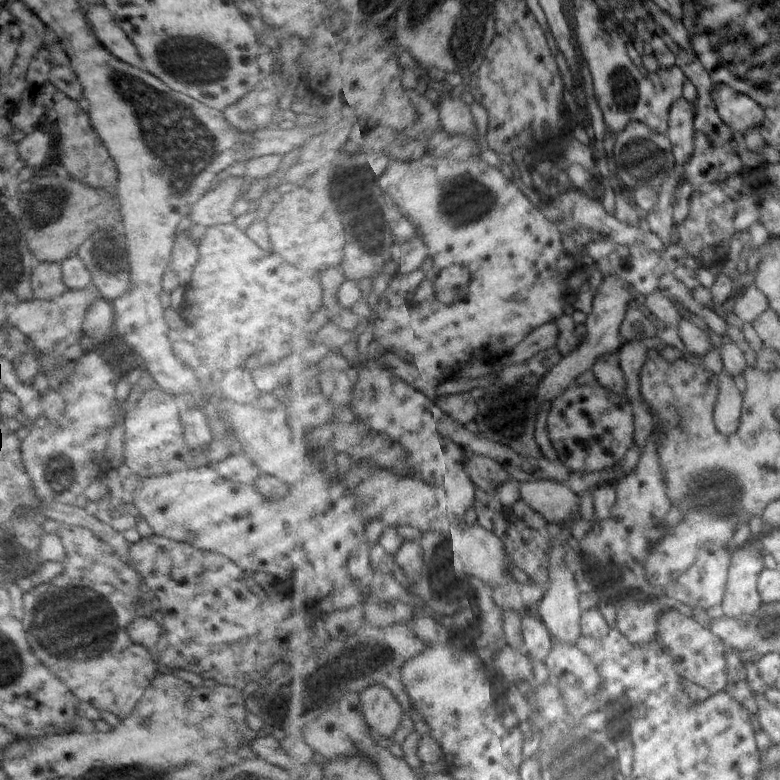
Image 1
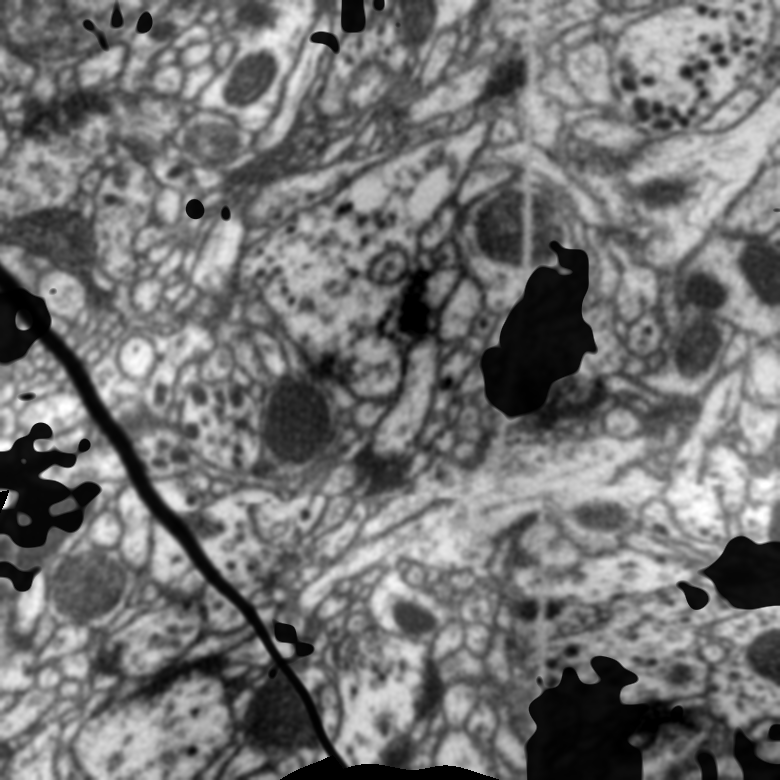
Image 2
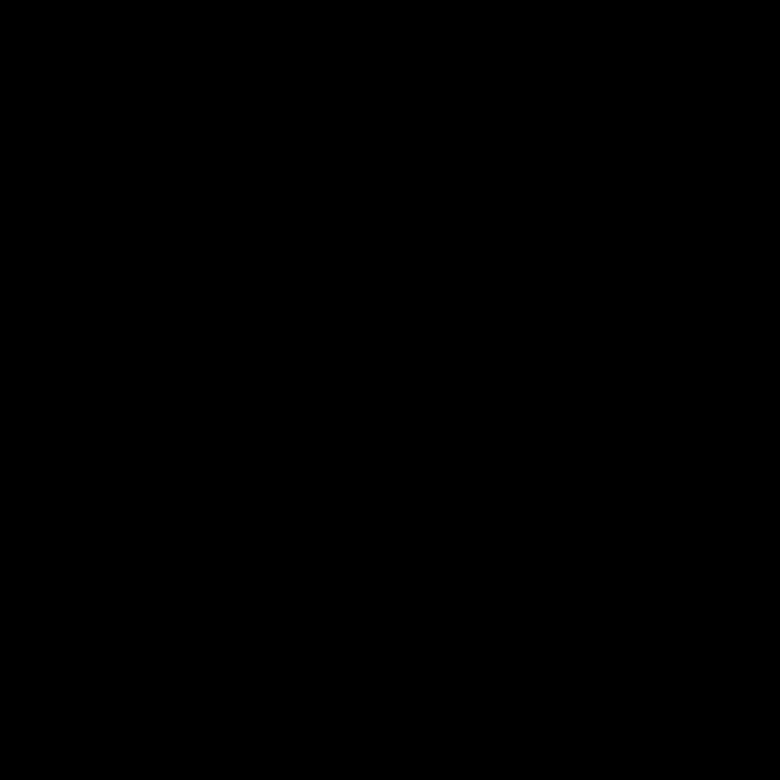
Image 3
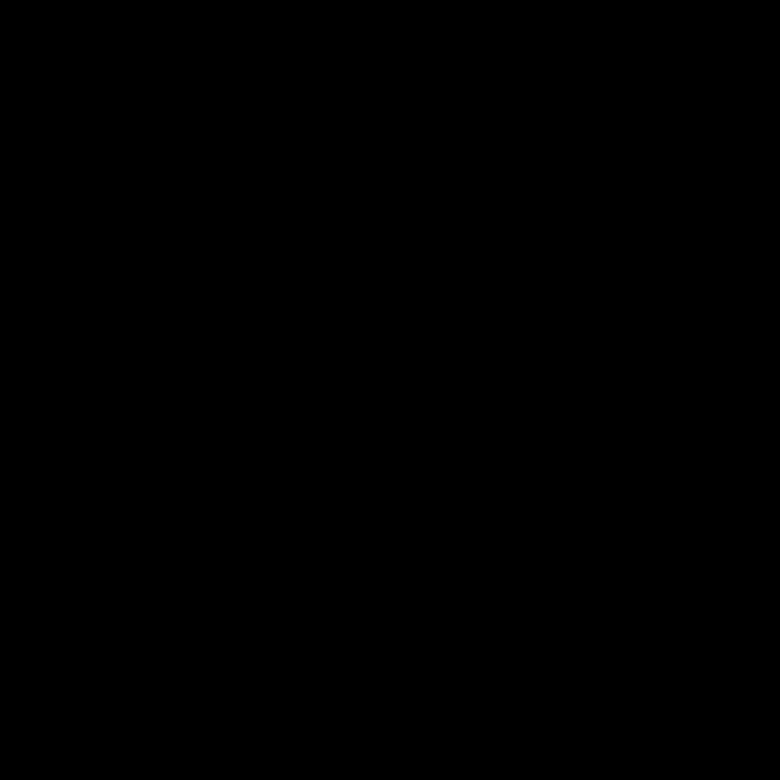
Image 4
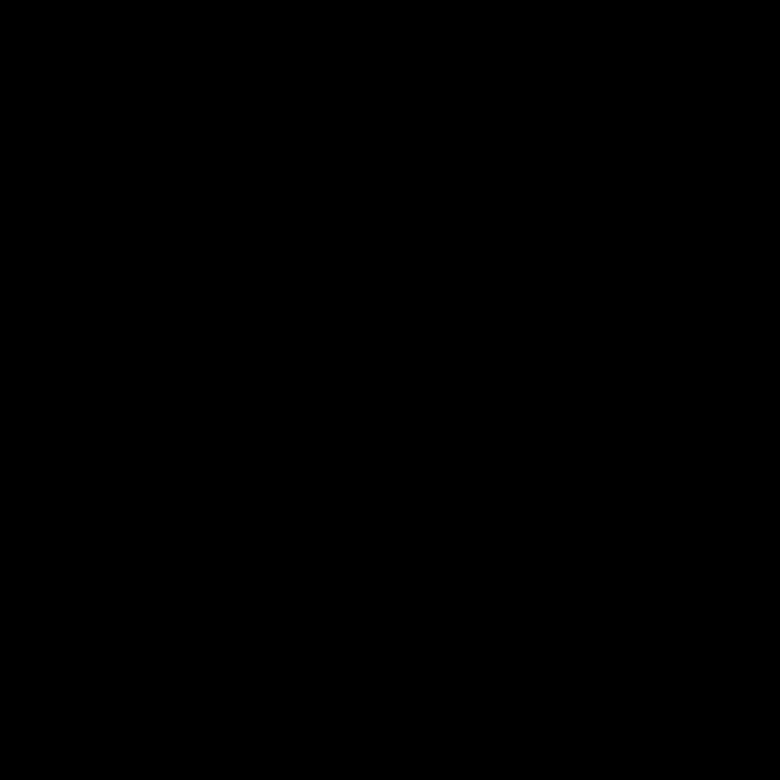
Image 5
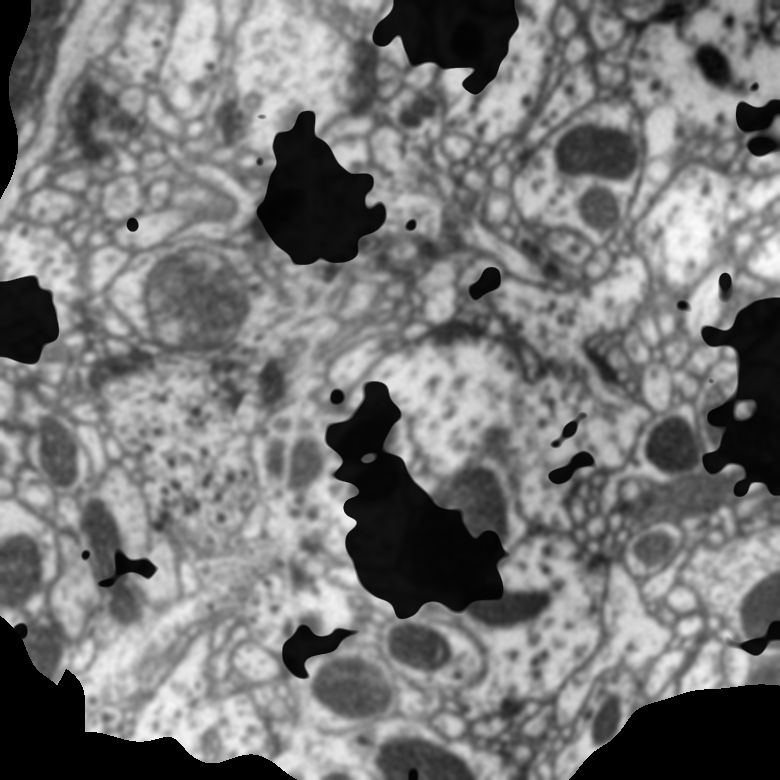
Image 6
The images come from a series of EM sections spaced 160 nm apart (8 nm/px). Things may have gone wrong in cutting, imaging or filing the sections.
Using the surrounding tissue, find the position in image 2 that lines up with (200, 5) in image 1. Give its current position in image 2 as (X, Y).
(684, 36)

